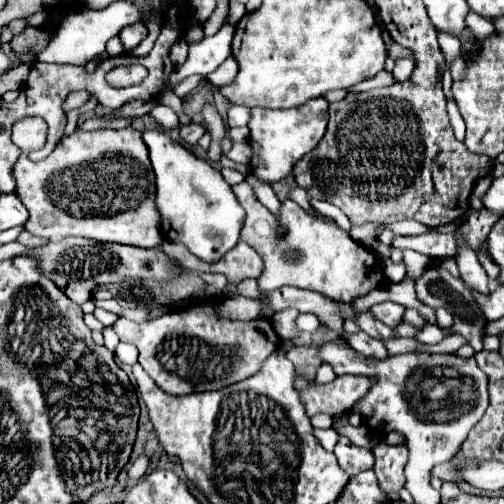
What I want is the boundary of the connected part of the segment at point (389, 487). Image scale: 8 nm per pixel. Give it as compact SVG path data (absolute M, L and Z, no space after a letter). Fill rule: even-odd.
M379 442L373 446L375 454L375 474L379 480L381 490L385 492L399 492L405 484L403 468L407 464L407 446L391 446Z

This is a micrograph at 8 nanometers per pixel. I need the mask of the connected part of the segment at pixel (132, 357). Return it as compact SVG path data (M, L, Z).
M121 342L121 344L117 346L115 354L119 356L121 362L125 362L125 364L133 364L133 362L137 362L137 354L139 354L139 350L137 350L133 344L125 344L125 342Z

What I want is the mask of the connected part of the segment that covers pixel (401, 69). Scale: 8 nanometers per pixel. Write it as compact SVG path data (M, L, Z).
M407 58L407 60L397 60L397 66L395 66L395 70L393 70L397 82L409 80L413 68L415 68L415 62L413 62L413 60L409 60L409 58Z

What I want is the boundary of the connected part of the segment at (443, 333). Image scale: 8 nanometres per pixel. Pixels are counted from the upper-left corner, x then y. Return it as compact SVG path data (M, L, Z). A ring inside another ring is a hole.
M429 324L429 326L423 328L423 332L417 334L417 340L423 342L423 344L437 344L437 342L445 340L445 338L451 336L451 334L455 334L455 332L447 332L445 328L441 328L441 326L437 326L437 324Z

